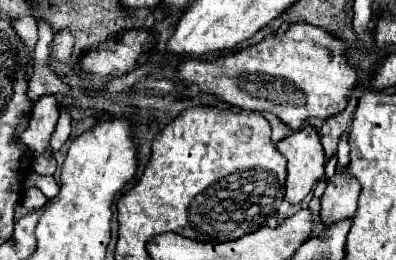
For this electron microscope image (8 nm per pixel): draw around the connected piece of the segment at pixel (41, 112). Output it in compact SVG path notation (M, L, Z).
M42 96L38 102L34 102L30 126L20 136L20 142L28 148L32 158L38 158L48 150L48 142L54 132L56 120L58 104L54 96Z

